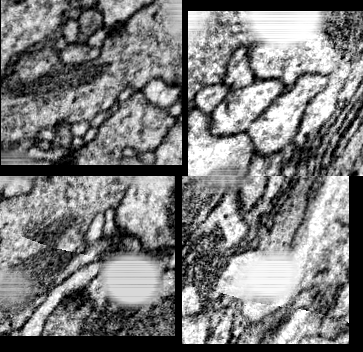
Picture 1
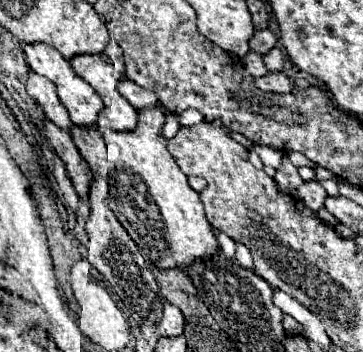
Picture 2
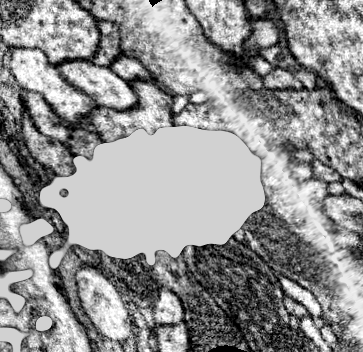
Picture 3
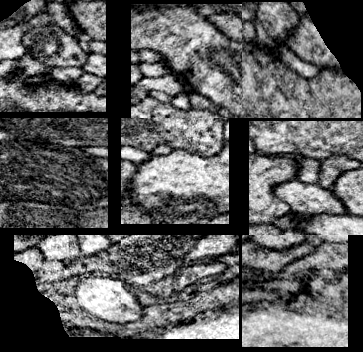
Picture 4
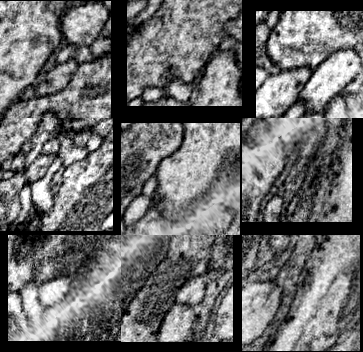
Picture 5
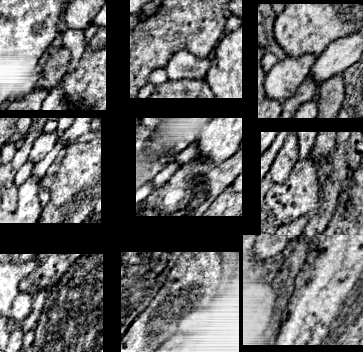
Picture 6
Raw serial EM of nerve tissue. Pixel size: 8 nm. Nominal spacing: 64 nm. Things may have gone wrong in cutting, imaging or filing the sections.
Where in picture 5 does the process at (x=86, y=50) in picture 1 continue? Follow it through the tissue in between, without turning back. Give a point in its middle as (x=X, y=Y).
(x=61, y=76)

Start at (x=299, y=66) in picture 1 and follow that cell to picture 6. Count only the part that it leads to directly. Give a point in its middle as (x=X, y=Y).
(x=318, y=10)

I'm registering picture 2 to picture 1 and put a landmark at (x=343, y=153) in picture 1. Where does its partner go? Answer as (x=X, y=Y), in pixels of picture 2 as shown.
(x=14, y=135)

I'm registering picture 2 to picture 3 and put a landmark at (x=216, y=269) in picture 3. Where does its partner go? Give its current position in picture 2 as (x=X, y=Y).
(x=217, y=286)

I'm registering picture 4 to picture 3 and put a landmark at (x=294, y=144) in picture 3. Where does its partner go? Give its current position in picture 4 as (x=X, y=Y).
(x=169, y=64)

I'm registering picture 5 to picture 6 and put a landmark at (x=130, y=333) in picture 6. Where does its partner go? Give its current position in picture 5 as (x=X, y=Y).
(x=134, y=300)

